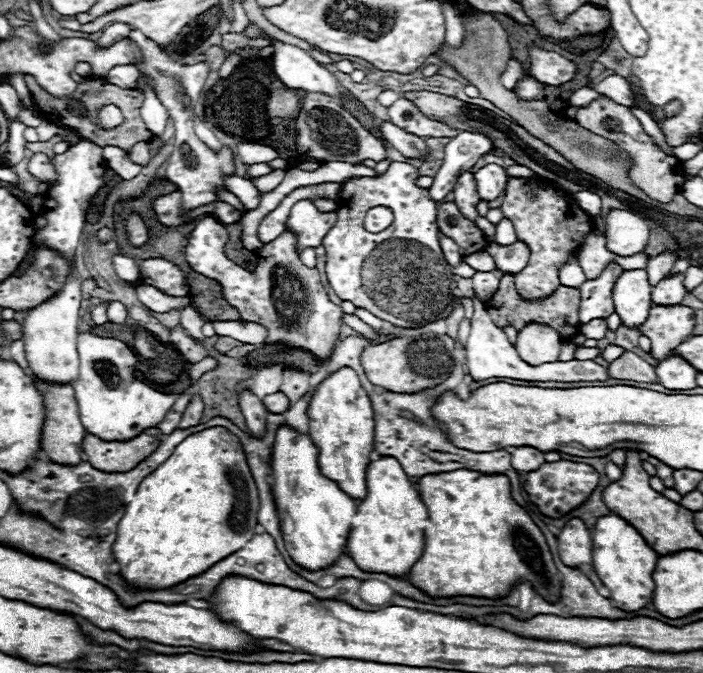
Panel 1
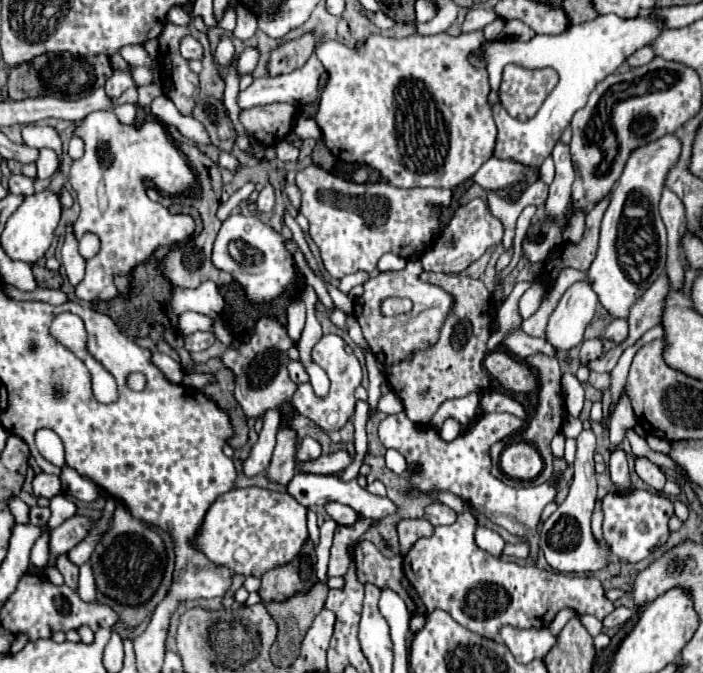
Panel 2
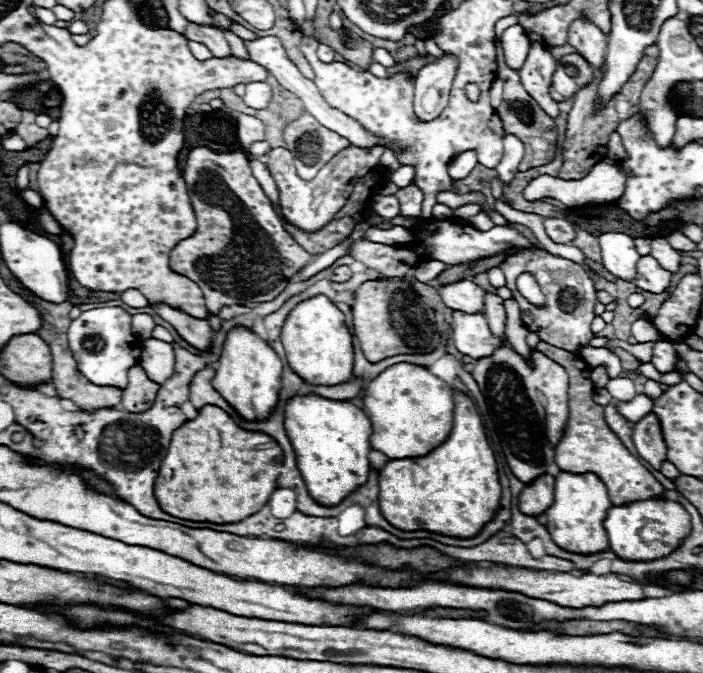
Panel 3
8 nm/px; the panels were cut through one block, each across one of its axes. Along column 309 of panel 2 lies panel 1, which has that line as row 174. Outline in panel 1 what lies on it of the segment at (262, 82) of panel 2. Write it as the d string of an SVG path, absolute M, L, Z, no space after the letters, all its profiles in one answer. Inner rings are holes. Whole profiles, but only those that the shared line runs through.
M80 138L80 142L70 144L70 148L62 154L56 154L52 162L60 174L60 182L54 190L48 192L48 198L44 198L44 216L48 218L48 226L44 228L44 242L68 258L74 258L74 250L86 224L86 210L92 198L104 186L106 162L102 158L102 148L88 138Z

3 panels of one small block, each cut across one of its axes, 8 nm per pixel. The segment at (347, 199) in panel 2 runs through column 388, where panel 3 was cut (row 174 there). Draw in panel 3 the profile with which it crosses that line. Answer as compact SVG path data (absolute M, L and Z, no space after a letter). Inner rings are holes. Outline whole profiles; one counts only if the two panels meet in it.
M246 116L244 128L240 128L242 152L218 154L208 148L194 148L186 160L184 180L198 228L194 236L182 240L170 252L170 268L202 288L206 308L212 314L218 314L222 306L274 300L290 278L312 260L312 256L284 230L272 202L252 176L246 152L252 142L262 138L264 124L254 116ZM230 244L232 254L224 254Z

